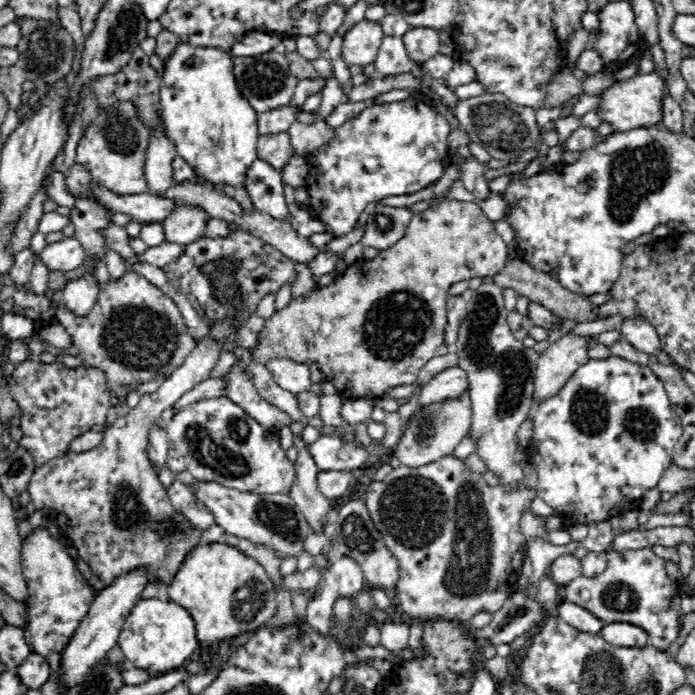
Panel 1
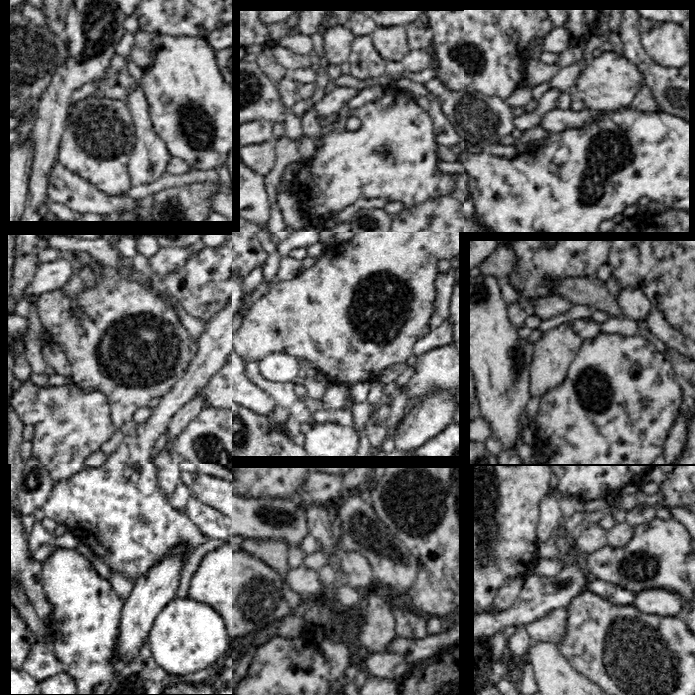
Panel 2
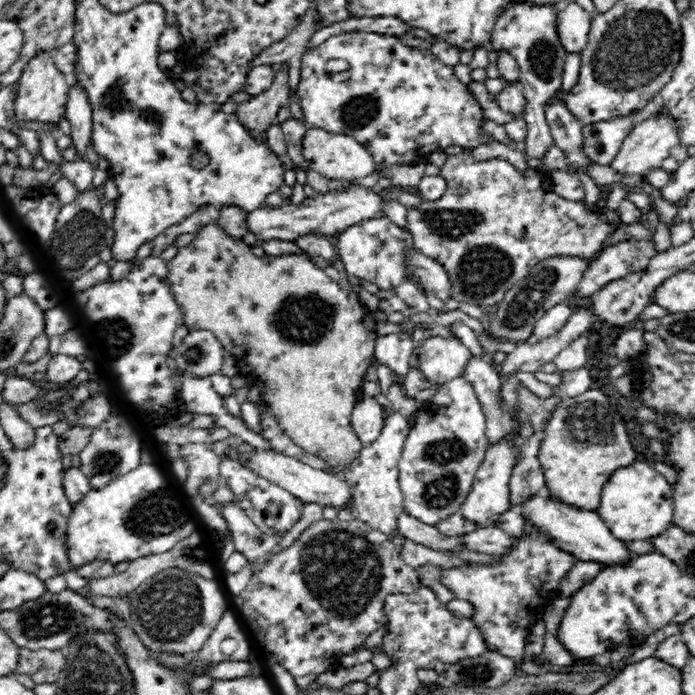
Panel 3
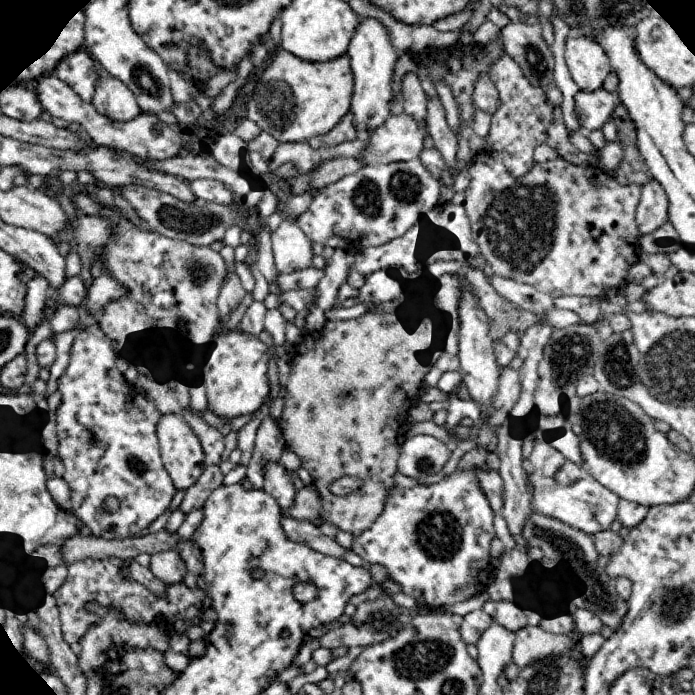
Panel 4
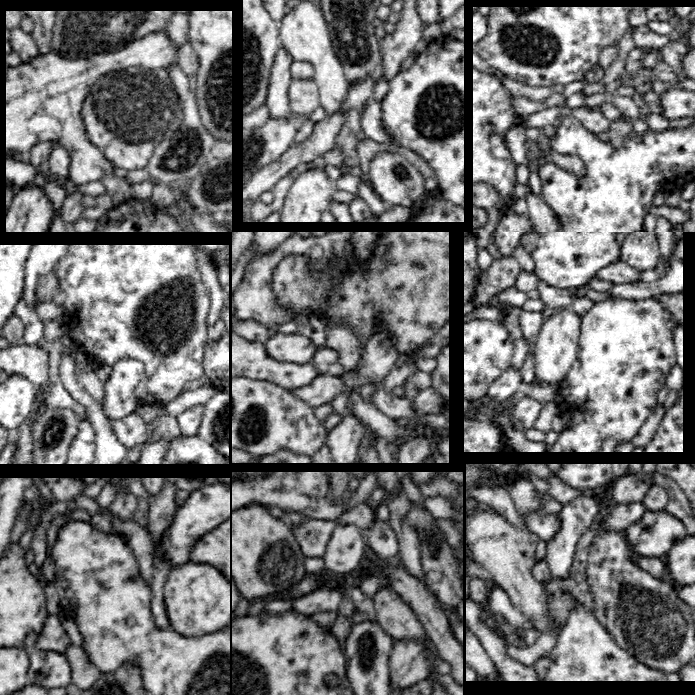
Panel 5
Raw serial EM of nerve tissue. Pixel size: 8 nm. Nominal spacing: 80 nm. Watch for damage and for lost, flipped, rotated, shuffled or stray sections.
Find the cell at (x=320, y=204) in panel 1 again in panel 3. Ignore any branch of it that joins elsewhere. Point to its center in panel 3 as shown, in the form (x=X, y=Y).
(x=112, y=336)

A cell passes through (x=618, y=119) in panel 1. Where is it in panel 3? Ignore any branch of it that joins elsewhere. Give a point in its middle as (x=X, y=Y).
(x=43, y=93)

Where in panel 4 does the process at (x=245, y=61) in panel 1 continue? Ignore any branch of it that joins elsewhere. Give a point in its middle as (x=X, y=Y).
(x=585, y=504)

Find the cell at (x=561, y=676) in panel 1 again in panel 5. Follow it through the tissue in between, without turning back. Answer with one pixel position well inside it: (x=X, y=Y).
(x=644, y=614)

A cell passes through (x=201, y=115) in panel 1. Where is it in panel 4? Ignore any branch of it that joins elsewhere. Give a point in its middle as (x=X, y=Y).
(x=622, y=449)

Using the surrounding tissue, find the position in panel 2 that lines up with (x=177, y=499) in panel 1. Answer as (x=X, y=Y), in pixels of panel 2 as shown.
(x=193, y=504)

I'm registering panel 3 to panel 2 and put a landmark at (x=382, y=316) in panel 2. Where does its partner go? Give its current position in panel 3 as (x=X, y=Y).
(x=311, y=315)

